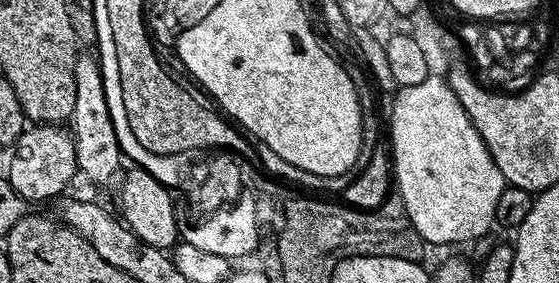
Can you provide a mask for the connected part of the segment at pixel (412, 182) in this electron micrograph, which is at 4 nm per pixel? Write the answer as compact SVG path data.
M432 75L428 79L424 79L424 83L416 83L416 87L399 88L397 93L398 98L394 101L394 110L390 113L391 142L389 141L389 144L392 146L392 177L396 182L396 193L402 196L400 205L404 210L405 216L408 218L409 224L431 246L458 245L461 241L474 241L477 237L484 236L489 231L490 225L493 226L495 224L496 199L500 199L500 195L506 189L507 183L500 175L500 171L496 167L496 163L492 159L484 139L480 139L480 135L476 131L476 127L472 127L464 107L460 107L460 99L456 99L456 95L452 91L449 82L443 78L441 81L438 75Z

